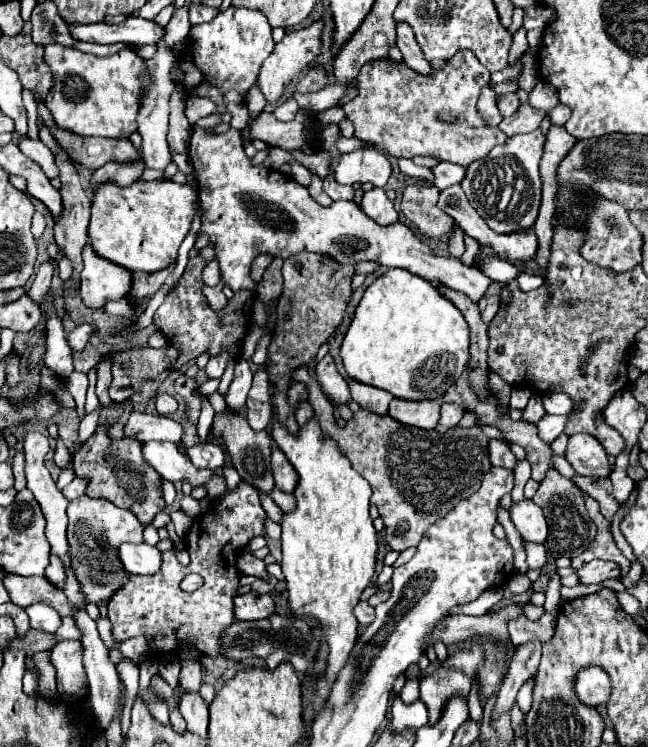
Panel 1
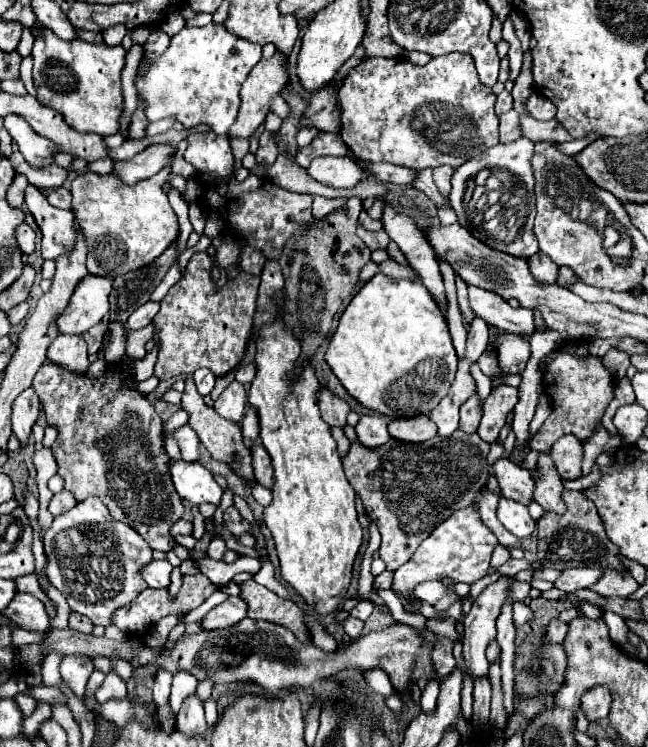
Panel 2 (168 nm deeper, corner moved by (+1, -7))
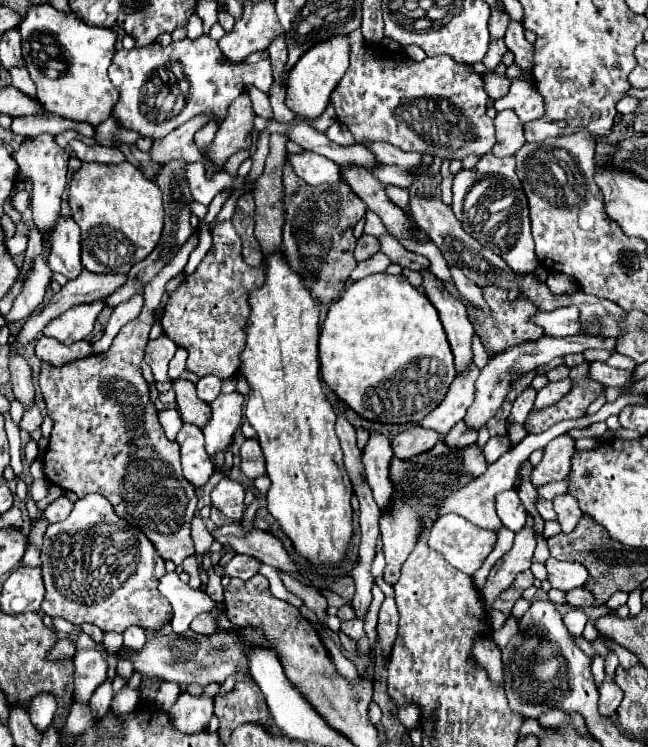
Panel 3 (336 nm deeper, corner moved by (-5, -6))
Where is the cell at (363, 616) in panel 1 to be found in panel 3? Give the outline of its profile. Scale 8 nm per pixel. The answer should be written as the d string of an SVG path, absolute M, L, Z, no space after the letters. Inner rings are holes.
M354 618L354 620L348 620L348 622L342 622L342 628L340 628L344 634L348 634L350 638L354 640L360 640L364 636L364 620L360 618Z

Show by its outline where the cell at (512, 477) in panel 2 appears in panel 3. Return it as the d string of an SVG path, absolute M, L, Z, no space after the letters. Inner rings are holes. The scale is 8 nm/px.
M536 496L536 510L540 512L540 516L544 520L554 520L556 518L556 512L552 508L552 502L550 500L544 500L542 496Z

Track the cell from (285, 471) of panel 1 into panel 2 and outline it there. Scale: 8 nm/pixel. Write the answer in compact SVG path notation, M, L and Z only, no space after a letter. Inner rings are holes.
M258 441L252 443L250 447L250 453L252 453L252 469L254 469L254 479L264 485L264 487L272 487L272 467L270 467L270 461L268 461L268 453L264 451L264 445Z

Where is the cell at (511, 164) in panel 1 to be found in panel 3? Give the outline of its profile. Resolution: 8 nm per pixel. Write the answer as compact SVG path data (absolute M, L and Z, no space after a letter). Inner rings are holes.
M482 156L474 168L460 170L454 176L452 192L452 210L468 234L472 234L482 246L502 256L516 272L524 274L534 272L538 268L538 258L534 258L534 238L530 230L530 210L524 198L526 194L522 190L522 182L516 174L514 156ZM478 180L490 180L494 184L494 190L474 190L474 182Z

